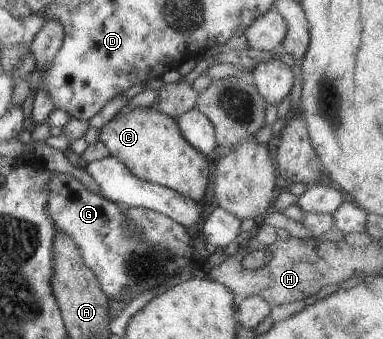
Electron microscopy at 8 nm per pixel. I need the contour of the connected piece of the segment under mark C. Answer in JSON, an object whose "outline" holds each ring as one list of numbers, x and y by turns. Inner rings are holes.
{"outline":[[126,103,121,108,120,113,100,129,99,139,106,145,110,155,124,163,135,177,173,188,177,193,181,193,181,195,193,201,202,201,205,191,207,191,207,183,209,183,209,163,207,158,203,157,199,151,184,139,175,119,155,111,150,106,137,107,137,109,129,111]]}

